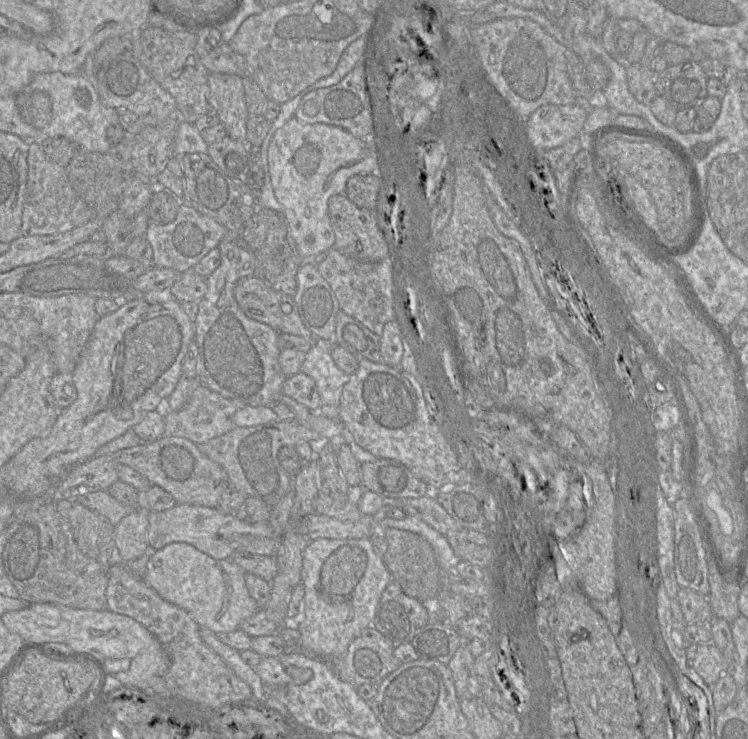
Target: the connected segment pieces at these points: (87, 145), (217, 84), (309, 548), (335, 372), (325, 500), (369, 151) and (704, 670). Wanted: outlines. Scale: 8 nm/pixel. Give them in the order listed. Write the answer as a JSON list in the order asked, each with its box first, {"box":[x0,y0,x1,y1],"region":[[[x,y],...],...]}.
[{"box":[28,72,119,153],"region":[[[61,72],[37,74],[28,90],[46,92],[52,104],[52,117],[48,125],[40,131],[48,137],[65,137],[91,152],[106,153],[111,148],[107,139],[107,129],[119,124],[117,110],[104,106],[99,98],[95,82],[81,72],[69,75]]]},{"box":[208,73,250,142],"region":[[[210,73],[208,77],[208,104],[214,111],[220,123],[225,127],[227,135],[233,139],[246,142],[247,121],[250,117],[244,94],[242,77],[235,74]]]},{"box":[293,538,391,659],"region":[[[371,538],[310,540],[303,551],[301,584],[305,594],[301,601],[301,616],[293,623],[301,635],[302,645],[321,659],[344,655],[352,640],[373,624],[382,593],[391,582],[383,556],[375,551]]]},{"box":[300,339,350,420],"region":[[[317,339],[316,344],[306,352],[300,372],[311,377],[321,398],[318,413],[324,417],[340,420],[339,402],[350,375],[342,372],[333,361],[331,341]]]},{"box":[314,486,364,521],"region":[[[349,486],[345,497],[318,496],[314,513],[341,521],[359,520],[364,517],[358,508],[359,496],[364,490],[363,486]]]},{"box":[267,117,380,259],"region":[[[295,117],[275,132],[268,147],[267,160],[270,181],[276,199],[283,207],[289,237],[302,259],[325,255],[334,248],[329,199],[345,194],[347,182],[352,176],[380,177],[372,138],[360,139],[341,127],[303,123]]]},{"box":[686,644,730,691],"region":[[[690,644],[686,655],[688,665],[711,687],[711,691],[724,673],[730,673],[730,664],[714,644]]]}]

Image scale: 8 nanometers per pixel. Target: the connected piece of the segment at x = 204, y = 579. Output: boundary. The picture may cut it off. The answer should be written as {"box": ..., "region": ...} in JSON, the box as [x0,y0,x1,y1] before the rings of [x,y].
{"box":[144,542,258,634],"region":[[[178,542],[150,550],[144,580],[162,599],[186,611],[200,627],[218,634],[240,629],[240,624],[258,610],[246,587],[245,574],[231,559],[216,560]]]}

